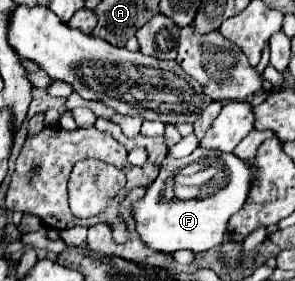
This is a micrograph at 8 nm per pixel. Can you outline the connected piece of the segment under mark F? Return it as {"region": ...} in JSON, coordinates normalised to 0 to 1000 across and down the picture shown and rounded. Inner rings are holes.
{"region":[[[671,520],[644,555],[610,569],[569,569],[549,584],[536,633],[508,655],[495,698],[461,719],[454,733],[454,776],[461,776],[461,819],[488,868],[536,897],[597,897],[597,890],[651,890],[664,904],[698,897],[712,883],[732,883],[759,861],[759,840],[773,826],[773,783],[786,762],[800,762],[820,726],[834,719],[847,669],[868,641],[875,598],[847,584],[847,569],[807,562],[800,548],[766,548],[739,534],[698,534]],[[671,605],[719,605],[719,633],[692,648],[712,683],[705,698],[664,698],[644,712],[610,712],[603,690],[583,705],[563,705],[563,662],[569,641],[590,648],[603,619],[658,619]]]}

